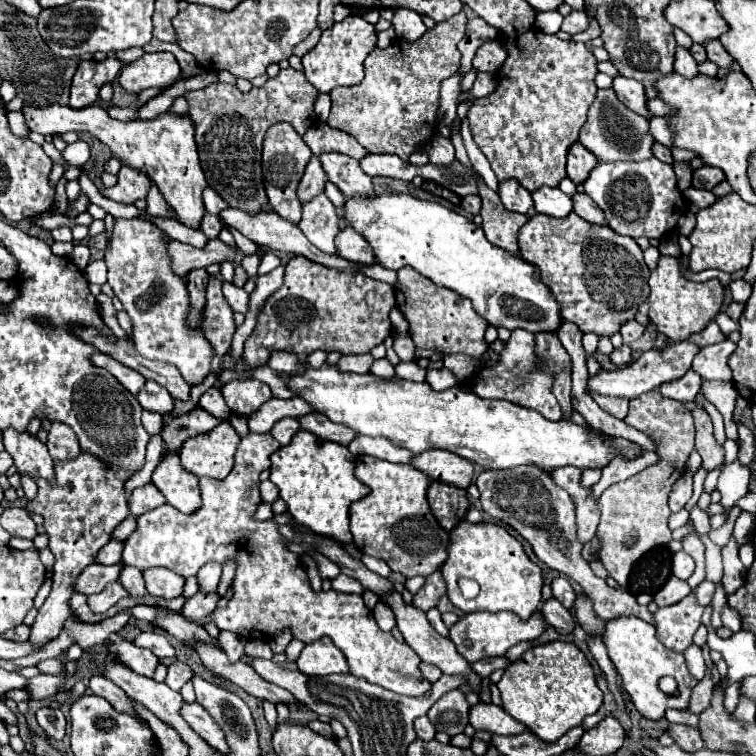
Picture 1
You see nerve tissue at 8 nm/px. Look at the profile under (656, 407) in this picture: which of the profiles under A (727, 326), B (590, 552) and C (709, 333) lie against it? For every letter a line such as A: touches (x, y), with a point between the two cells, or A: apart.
A: apart
B: touches (600, 547)
C: apart

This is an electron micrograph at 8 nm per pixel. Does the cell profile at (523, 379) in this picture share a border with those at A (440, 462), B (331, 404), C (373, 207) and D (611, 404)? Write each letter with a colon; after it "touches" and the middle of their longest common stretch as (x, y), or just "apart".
A: apart
B: touches (516, 405)
C: touches (523, 329)
D: apart

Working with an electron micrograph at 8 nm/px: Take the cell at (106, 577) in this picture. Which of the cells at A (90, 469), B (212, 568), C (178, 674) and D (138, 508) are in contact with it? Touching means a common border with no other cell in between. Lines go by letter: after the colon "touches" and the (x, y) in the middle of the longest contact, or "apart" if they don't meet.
A: touches (78, 575)
B: apart
C: apart
D: apart

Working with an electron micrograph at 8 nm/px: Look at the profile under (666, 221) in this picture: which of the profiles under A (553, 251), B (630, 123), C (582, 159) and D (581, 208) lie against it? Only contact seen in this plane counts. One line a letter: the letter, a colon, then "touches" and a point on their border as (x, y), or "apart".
A: touches (618, 233)
B: touches (624, 160)
C: touches (590, 170)
D: touches (597, 206)

